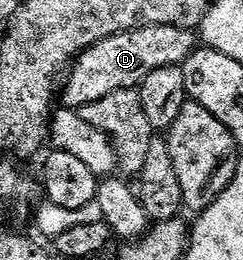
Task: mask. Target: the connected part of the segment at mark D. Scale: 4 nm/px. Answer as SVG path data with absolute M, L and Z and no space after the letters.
M146 26L144 30L131 30L107 37L83 51L72 63L65 90L61 92L64 105L79 109L93 104L112 92L139 88L151 72L166 66L182 67L184 60L196 49L197 38L192 31L172 26Z

